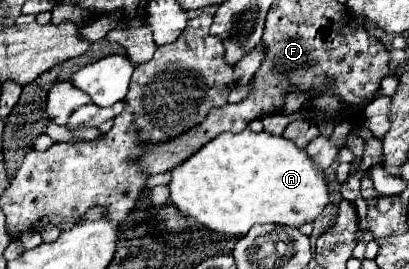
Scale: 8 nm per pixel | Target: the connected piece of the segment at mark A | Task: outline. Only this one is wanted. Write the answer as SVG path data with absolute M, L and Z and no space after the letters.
M247 128L237 134L223 132L209 144L205 144L199 152L195 152L189 160L173 168L171 174L171 202L183 214L193 216L203 226L223 234L245 236L255 224L283 224L301 228L305 222L313 222L317 216L321 216L321 212L329 204L327 172L323 172L303 148L299 150L291 140L273 136L265 130L251 132Z

